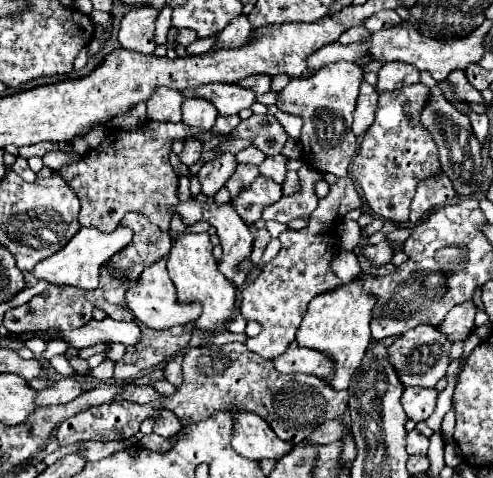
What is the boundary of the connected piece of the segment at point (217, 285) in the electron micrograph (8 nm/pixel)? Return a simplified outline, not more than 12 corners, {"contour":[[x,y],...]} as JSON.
{"contour":[[208,232],[182,234],[168,254],[180,304],[200,304],[194,326],[232,320],[236,284],[212,256]]}

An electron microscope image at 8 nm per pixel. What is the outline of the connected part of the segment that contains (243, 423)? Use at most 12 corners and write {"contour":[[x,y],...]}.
{"contour":[[234,414],[232,444],[254,462],[292,450],[258,414]]}

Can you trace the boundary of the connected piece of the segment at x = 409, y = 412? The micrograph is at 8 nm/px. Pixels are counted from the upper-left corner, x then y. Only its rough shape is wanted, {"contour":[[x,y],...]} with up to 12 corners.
{"contour":[[406,388],[402,406],[414,422],[434,412],[434,388]]}

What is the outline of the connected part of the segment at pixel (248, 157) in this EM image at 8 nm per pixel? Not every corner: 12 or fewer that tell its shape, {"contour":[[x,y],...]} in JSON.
{"contour":[[248,146],[236,154],[240,164],[262,164],[266,154]]}

